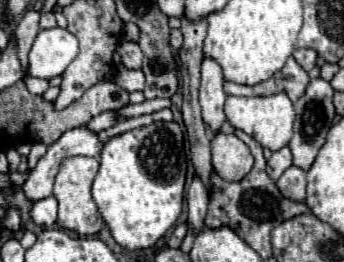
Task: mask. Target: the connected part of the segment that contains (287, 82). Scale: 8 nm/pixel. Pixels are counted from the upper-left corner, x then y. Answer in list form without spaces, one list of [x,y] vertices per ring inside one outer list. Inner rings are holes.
[[[290,56],[286,66],[280,72],[276,72],[270,80],[260,82],[256,86],[242,86],[242,84],[226,80],[224,92],[234,94],[234,96],[270,96],[270,94],[286,92],[290,100],[296,102],[298,96],[302,96],[302,92],[306,90],[308,82],[310,82],[308,72]]]

